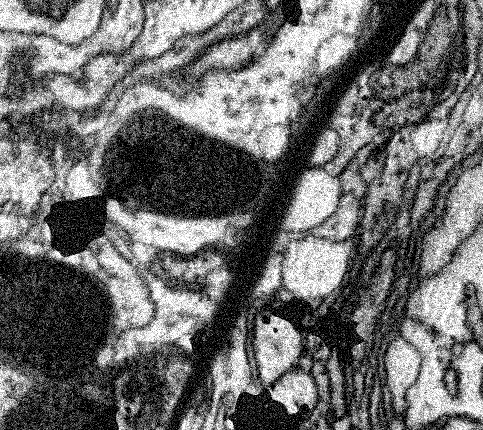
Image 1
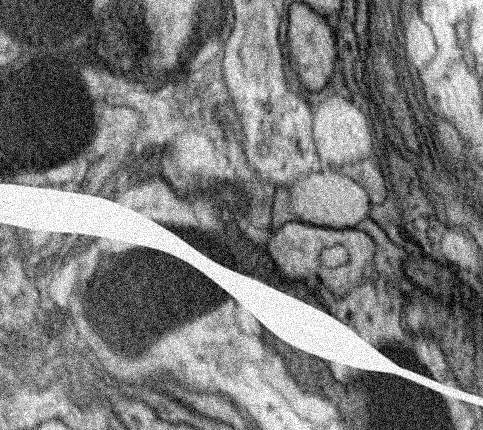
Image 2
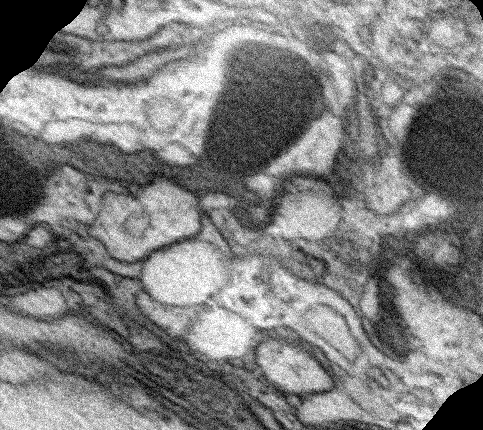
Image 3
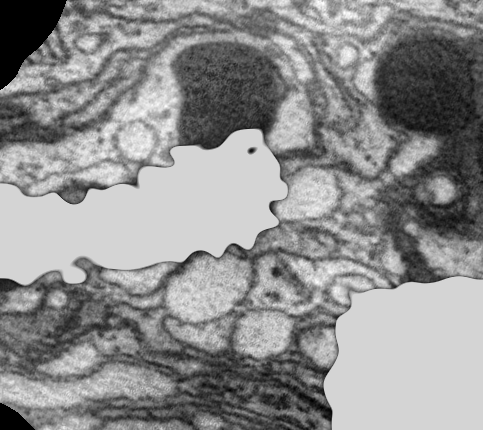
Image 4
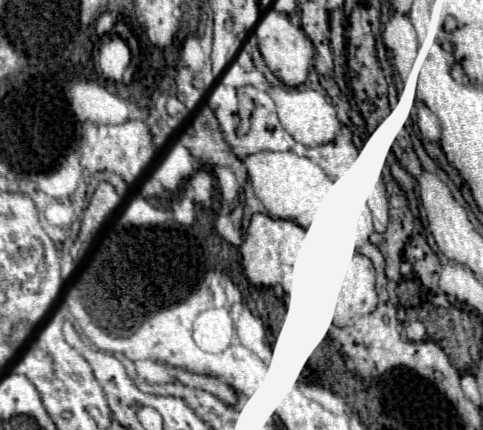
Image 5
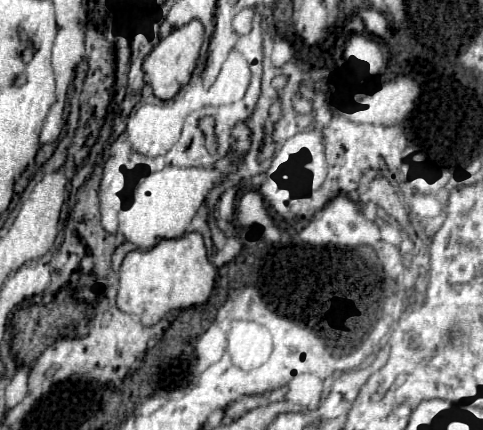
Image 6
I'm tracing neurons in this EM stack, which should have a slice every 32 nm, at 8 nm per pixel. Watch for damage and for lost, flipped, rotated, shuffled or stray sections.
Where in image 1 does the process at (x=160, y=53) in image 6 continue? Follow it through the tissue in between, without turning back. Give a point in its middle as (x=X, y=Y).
(x=278, y=340)

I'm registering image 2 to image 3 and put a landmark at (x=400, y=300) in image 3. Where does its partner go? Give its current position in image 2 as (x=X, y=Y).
(x=181, y=36)

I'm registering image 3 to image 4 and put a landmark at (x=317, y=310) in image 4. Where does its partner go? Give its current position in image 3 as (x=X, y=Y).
(x=285, y=328)

